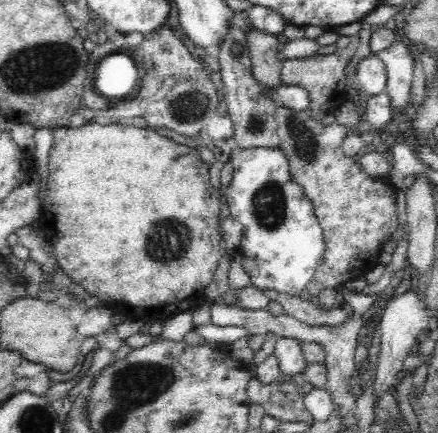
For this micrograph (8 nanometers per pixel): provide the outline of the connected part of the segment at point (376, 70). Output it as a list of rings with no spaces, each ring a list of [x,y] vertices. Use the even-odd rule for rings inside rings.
[[[371,53],[358,63],[356,77],[367,97],[379,95],[379,93],[386,91],[387,70],[385,64],[376,54]]]

